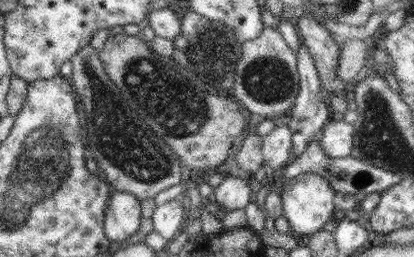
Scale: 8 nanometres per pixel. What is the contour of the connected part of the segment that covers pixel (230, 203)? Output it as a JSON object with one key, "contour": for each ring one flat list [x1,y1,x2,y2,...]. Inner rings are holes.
{"contour":[[228,175,219,185,214,186,212,198,220,207,219,221,228,212,244,208,251,201,251,194,257,187,253,180,247,184,246,180,231,175]]}

